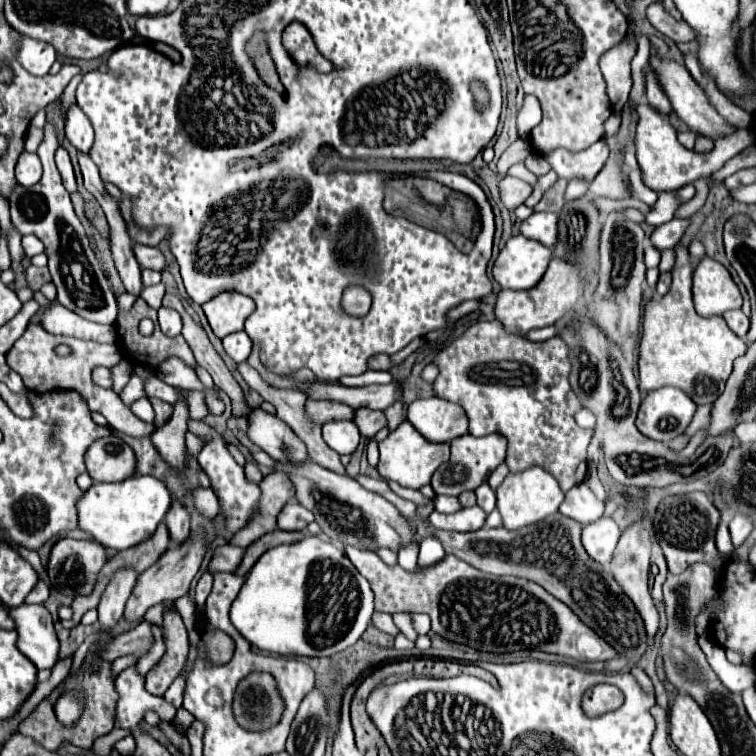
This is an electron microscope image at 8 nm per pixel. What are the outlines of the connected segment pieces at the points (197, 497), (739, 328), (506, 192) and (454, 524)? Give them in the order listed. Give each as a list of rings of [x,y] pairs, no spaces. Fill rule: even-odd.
[[[198,487],[193,490],[194,504],[197,512],[212,521],[219,514],[219,502],[211,488]]]
[[[729,310],[727,314],[723,314],[725,322],[729,324],[729,328],[739,336],[743,338],[749,330],[749,318],[743,314],[743,310]]]
[[[505,176],[501,182],[499,182],[499,192],[501,192],[501,200],[503,204],[513,212],[517,206],[521,206],[533,192],[533,188],[519,180],[519,178],[513,178],[513,176]]]
[[[471,506],[471,508],[463,508],[459,512],[452,514],[441,514],[441,512],[433,512],[429,516],[429,524],[435,530],[449,530],[449,532],[469,532],[469,530],[477,530],[485,524],[487,514],[479,508],[479,506]]]

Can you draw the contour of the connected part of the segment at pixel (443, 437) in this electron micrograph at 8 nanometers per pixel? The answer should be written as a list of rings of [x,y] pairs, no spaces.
[[[437,396],[411,402],[407,418],[431,442],[451,442],[469,430],[463,408]]]

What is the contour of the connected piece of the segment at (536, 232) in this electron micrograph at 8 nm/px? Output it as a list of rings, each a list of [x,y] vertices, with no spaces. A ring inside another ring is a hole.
[[[533,212],[527,220],[521,222],[521,234],[555,248],[559,238],[559,216],[551,212]]]

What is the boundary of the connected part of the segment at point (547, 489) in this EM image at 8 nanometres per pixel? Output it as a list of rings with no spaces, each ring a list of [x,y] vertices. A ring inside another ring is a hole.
[[[531,466],[523,472],[507,474],[507,478],[497,488],[497,510],[501,512],[503,526],[509,530],[517,530],[517,528],[535,524],[535,522],[555,514],[559,510],[561,502],[563,502],[563,492],[561,492],[559,484],[547,470],[543,470],[539,466]]]

